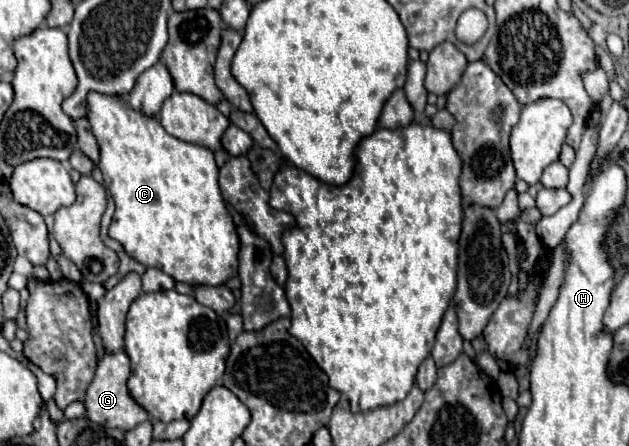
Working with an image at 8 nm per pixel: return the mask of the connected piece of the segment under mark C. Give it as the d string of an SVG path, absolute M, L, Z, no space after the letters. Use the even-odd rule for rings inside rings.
M99 92L87 94L87 120L91 132L97 138L105 186L115 200L115 214L109 226L109 236L119 240L129 256L145 266L153 266L173 276L177 282L195 284L225 284L237 274L239 236L233 226L233 218L223 202L217 164L213 152L199 144L183 142L165 132L159 118L145 116L133 110L123 96L107 96Z

